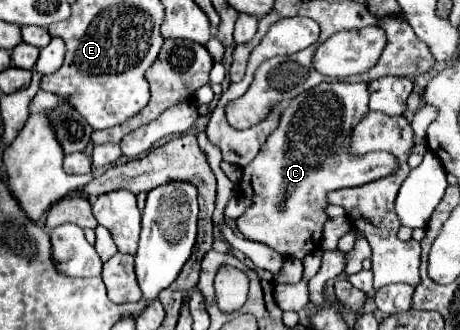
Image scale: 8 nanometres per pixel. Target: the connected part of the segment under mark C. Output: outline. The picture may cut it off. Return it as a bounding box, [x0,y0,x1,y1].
[237,82,399,260]

